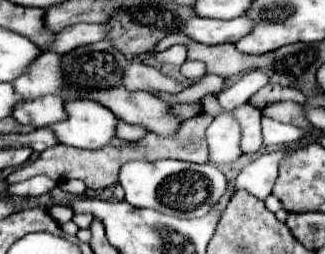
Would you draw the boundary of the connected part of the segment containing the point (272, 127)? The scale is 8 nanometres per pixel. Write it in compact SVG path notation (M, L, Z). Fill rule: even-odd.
M264 116L262 134L264 134L264 146L286 146L286 144L302 140L306 136L306 130L302 130L294 124L284 124L284 122Z

